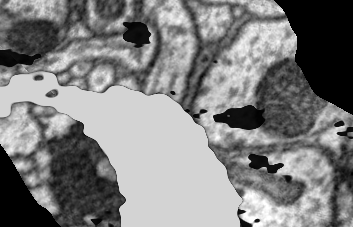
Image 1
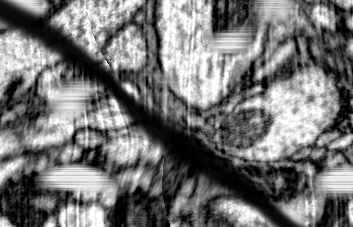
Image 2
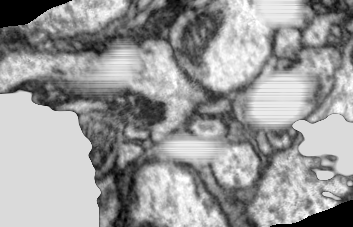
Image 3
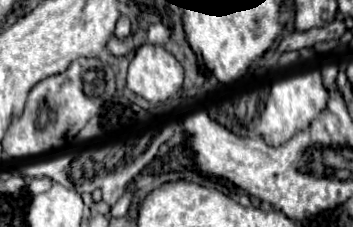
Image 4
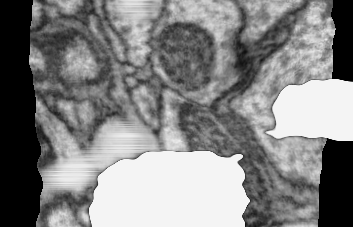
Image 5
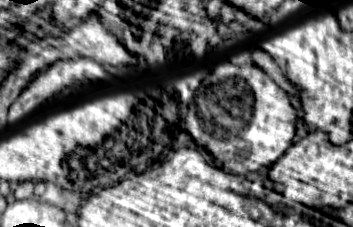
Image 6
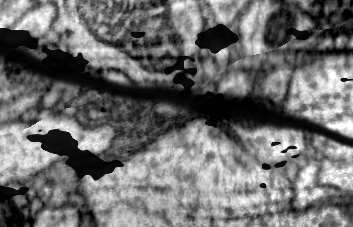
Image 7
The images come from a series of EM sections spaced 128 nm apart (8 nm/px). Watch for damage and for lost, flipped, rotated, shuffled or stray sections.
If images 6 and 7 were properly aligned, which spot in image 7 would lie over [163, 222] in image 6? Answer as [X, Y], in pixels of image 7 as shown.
[190, 212]

